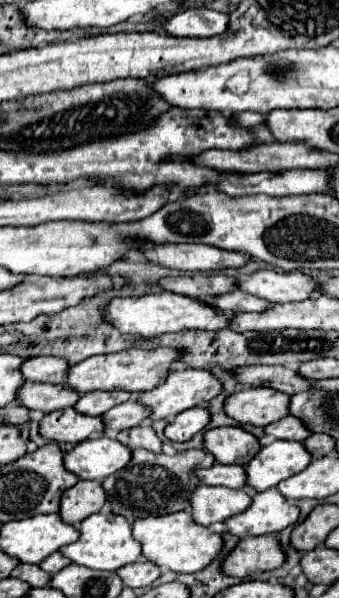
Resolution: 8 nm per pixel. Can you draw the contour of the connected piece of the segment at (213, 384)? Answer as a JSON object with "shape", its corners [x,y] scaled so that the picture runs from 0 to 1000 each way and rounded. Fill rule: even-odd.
{"shape":[[[519,617],[519,620],[507,620],[496,627],[490,640],[478,640],[472,647],[460,647],[448,654],[413,657],[407,671],[448,684],[448,697],[442,701],[460,704],[460,701],[507,701],[525,691],[537,691],[537,687],[549,687],[549,684],[560,684],[572,677],[608,677],[649,654],[655,654],[655,637],[631,624],[619,624],[608,617],[543,617],[543,620]]]}

